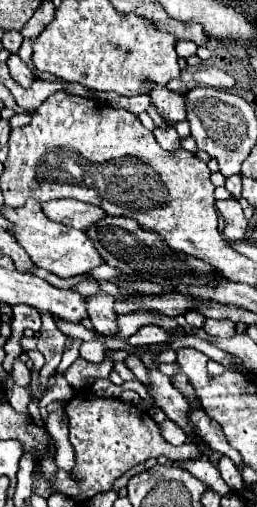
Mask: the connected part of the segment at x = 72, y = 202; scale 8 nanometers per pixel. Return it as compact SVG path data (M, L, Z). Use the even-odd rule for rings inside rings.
M54 199L42 203L42 211L54 223L62 223L72 229L88 231L94 223L106 217L106 213L98 205L82 203L76 199Z

